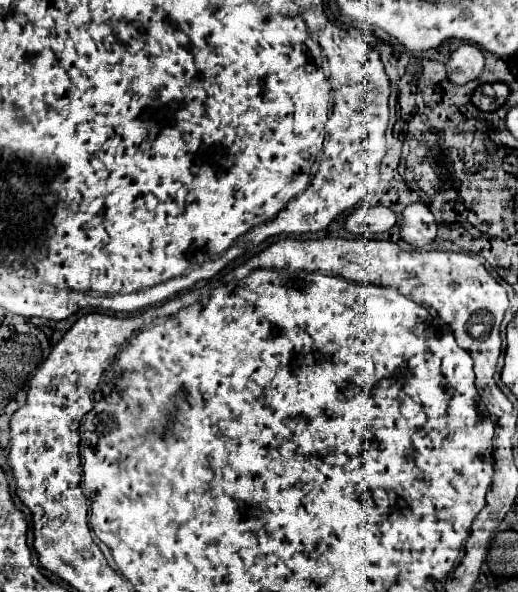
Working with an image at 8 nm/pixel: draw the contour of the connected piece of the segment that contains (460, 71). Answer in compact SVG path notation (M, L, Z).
M465 43L451 53L451 59L447 61L447 75L451 83L465 85L469 81L475 81L481 75L483 67L485 67L483 51L477 45Z

